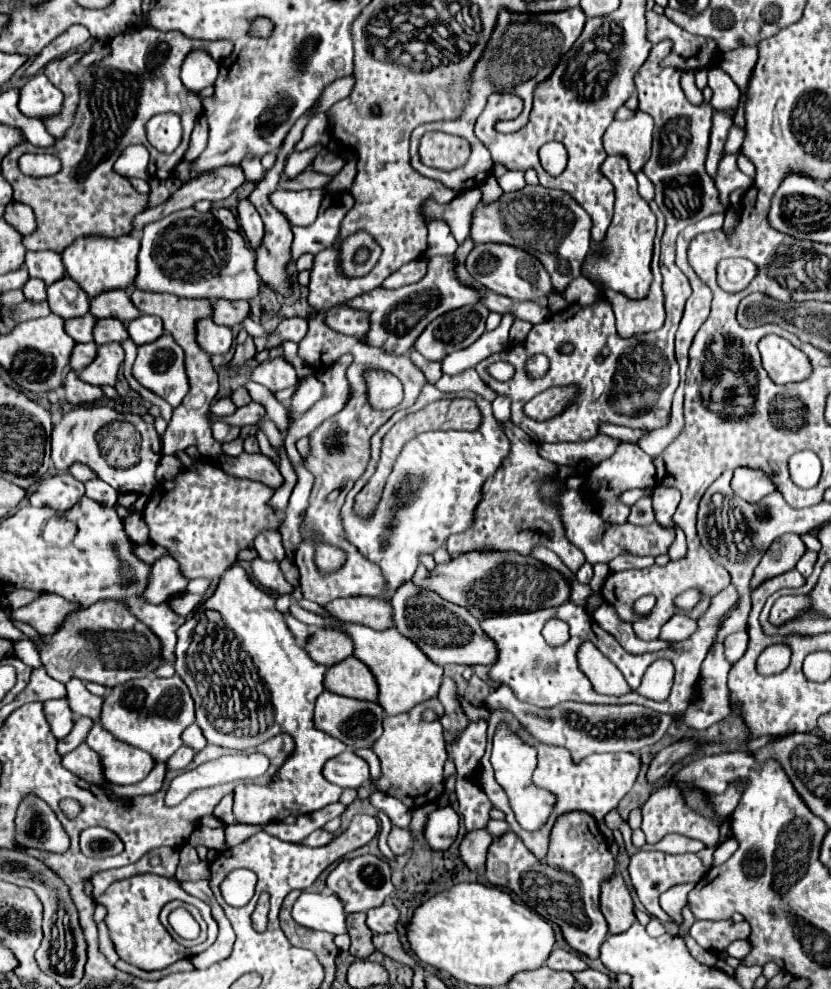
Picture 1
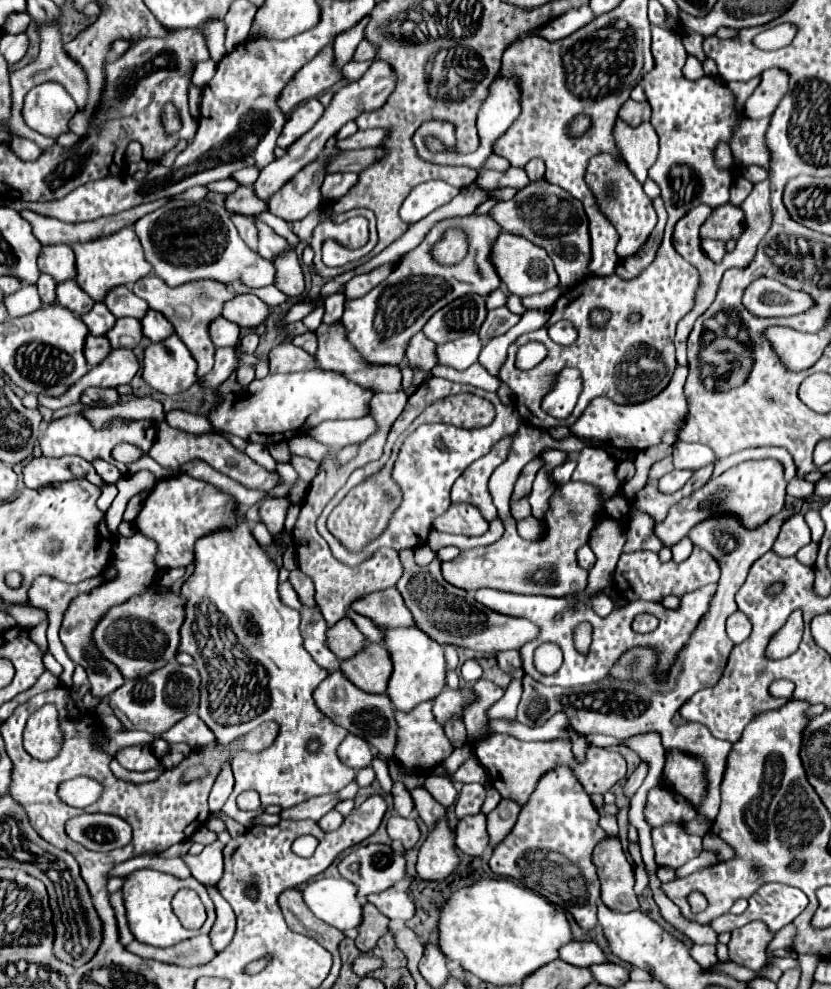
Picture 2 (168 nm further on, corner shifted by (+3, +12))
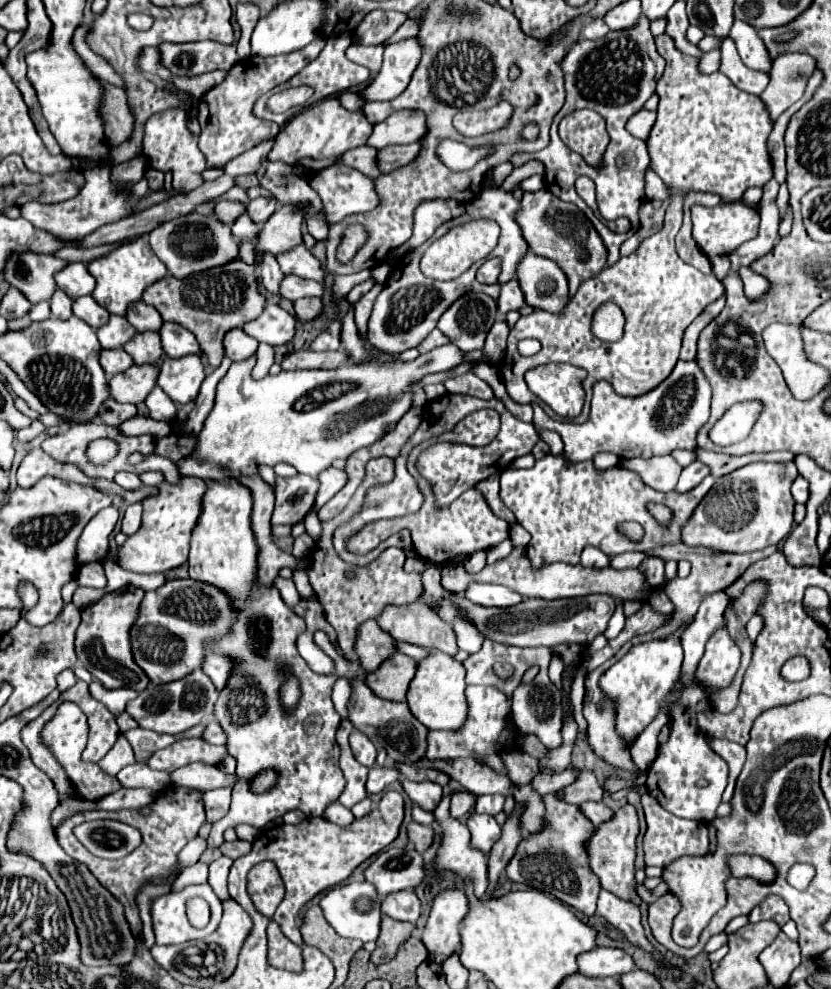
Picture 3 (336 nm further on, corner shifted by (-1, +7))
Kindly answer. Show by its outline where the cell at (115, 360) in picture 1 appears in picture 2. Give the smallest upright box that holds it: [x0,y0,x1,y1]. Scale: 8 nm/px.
[39,348,139,410]

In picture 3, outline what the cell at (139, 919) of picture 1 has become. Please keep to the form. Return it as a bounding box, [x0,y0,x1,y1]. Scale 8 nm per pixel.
[151,885,223,945]

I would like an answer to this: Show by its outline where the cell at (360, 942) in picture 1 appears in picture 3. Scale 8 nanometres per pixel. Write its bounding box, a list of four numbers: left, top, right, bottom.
[371,917,415,965]

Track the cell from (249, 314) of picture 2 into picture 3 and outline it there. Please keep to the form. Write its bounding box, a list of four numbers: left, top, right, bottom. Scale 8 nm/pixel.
[243,303,295,345]

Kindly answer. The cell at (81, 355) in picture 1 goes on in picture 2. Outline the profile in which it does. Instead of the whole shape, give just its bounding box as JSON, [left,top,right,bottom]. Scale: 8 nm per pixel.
[85,334,111,368]

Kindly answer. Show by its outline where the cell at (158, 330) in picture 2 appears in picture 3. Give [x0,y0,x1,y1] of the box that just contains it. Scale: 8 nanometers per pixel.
[161,323,203,357]

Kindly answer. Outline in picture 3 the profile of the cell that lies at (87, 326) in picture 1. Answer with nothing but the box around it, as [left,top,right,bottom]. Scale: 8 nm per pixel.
[97,315,137,349]

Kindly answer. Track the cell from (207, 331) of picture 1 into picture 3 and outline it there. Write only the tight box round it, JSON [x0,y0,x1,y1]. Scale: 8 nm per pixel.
[225,329,257,361]

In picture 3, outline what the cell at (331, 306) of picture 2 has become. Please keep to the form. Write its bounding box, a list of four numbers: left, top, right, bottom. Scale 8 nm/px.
[347,279,375,303]

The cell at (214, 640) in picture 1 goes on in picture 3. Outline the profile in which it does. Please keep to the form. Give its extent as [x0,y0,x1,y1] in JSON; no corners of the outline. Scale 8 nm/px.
[189,479,365,847]

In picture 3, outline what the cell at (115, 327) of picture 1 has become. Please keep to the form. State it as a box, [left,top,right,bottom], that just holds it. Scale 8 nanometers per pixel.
[123,331,165,365]

